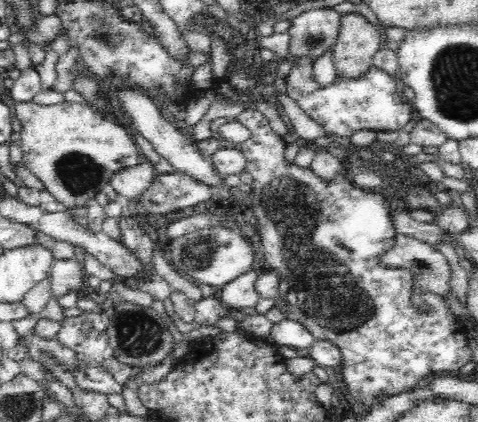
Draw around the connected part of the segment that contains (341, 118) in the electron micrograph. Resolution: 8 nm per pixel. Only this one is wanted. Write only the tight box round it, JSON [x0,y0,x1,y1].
[285,58,415,136]

